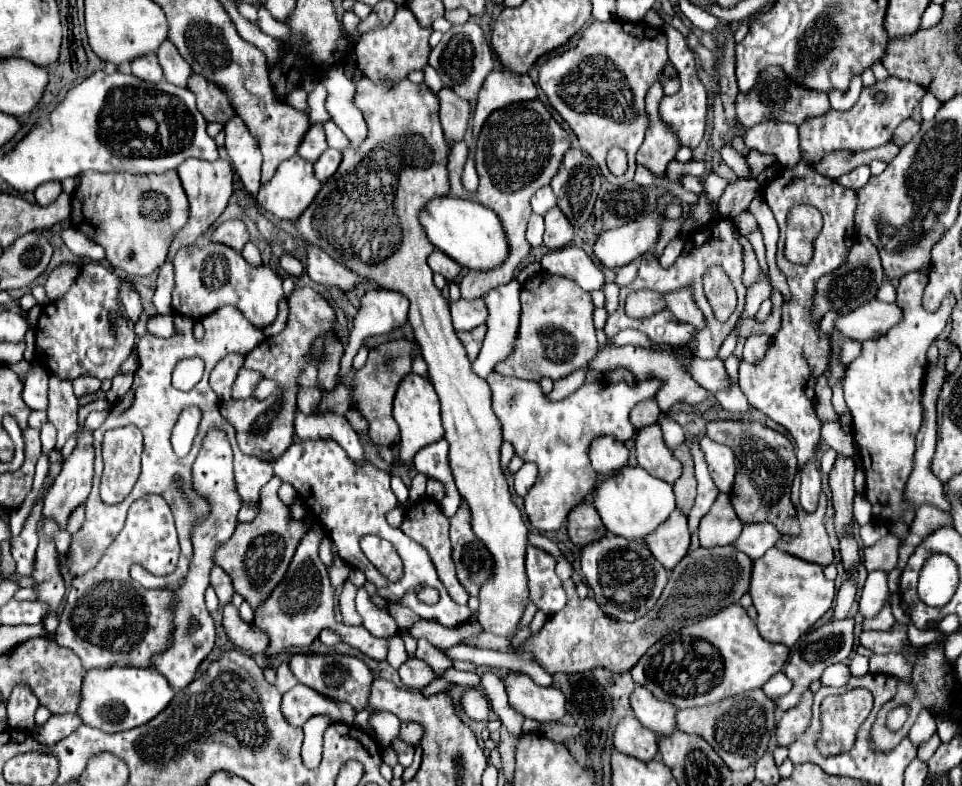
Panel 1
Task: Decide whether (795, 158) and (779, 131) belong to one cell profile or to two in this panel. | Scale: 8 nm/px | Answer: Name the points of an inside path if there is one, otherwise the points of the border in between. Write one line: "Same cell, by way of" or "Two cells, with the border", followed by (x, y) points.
Same cell, by way of (787, 145)

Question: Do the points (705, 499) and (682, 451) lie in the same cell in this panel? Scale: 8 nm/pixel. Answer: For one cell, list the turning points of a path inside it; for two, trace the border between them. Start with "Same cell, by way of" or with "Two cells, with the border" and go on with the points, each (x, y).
Two cells, with the border (688, 444), (694, 460), (694, 471), (697, 479), (697, 497), (688, 517)

